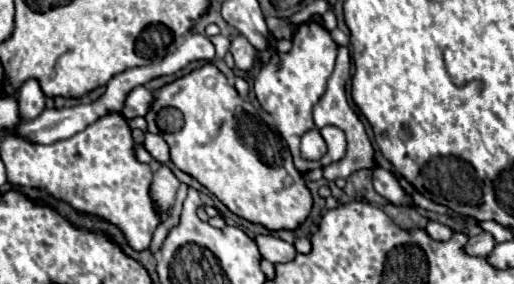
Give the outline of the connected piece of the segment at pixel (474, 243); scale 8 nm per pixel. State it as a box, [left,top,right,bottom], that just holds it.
[465,232,495,256]

